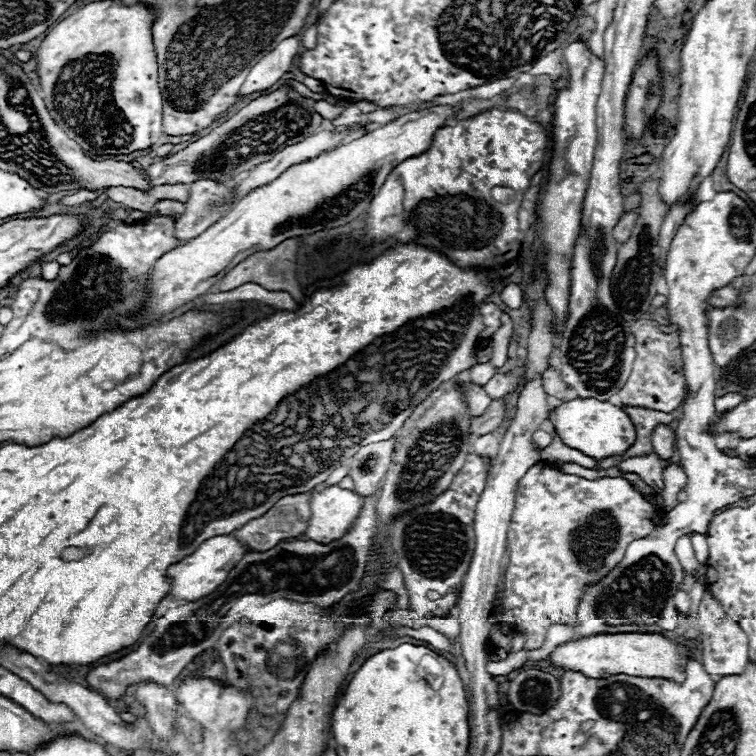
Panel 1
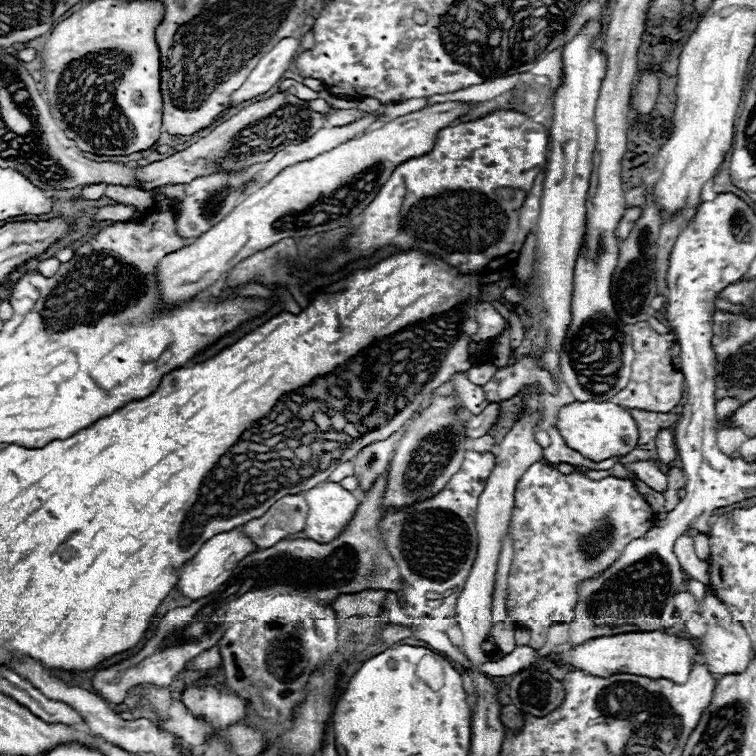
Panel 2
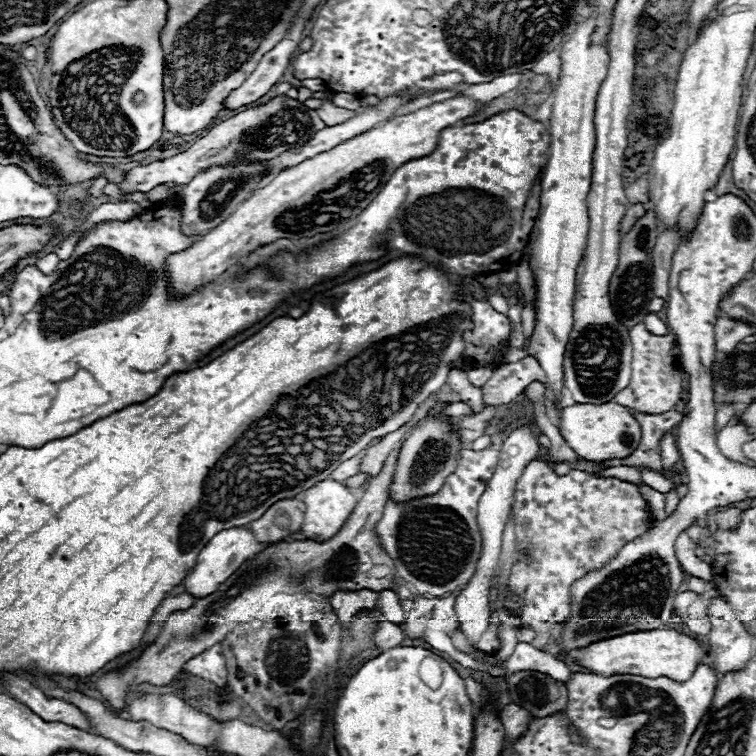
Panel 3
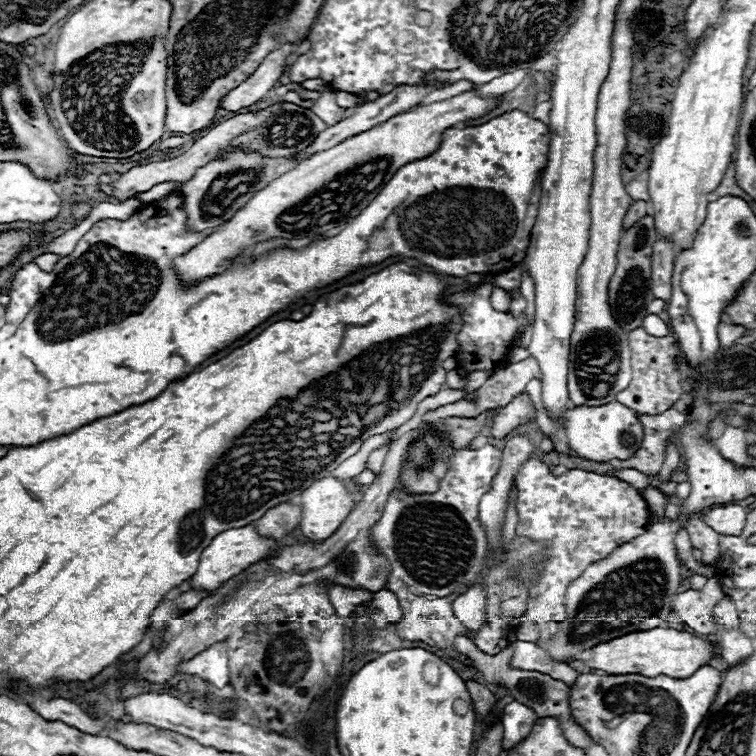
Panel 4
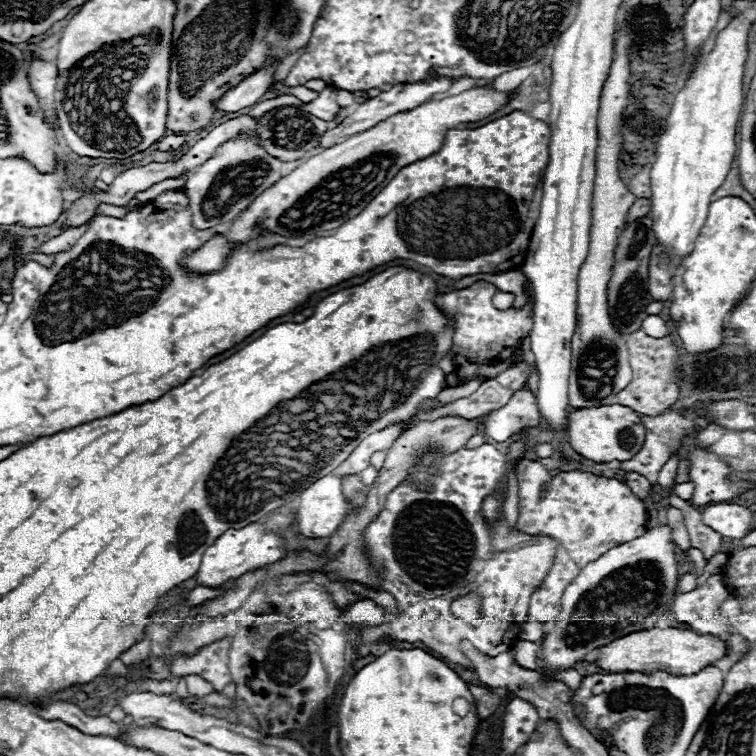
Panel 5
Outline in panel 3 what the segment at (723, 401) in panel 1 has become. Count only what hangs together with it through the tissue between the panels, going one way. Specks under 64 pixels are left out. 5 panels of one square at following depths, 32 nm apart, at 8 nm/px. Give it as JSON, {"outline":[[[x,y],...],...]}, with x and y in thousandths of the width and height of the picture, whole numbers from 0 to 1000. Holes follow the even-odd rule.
{"outline":[[[950,534],[950,545],[947,545],[947,571],[952,571],[955,566],[963,563],[966,553],[971,548],[971,537],[968,534]]]}

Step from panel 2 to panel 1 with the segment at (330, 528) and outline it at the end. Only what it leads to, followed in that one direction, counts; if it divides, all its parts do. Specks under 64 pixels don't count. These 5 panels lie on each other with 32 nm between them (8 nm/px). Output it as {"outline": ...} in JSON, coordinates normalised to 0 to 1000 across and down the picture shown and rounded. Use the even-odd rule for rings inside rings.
{"outline":[[[447,640],[434,646],[415,646],[410,656],[410,690],[402,704],[407,714],[421,714],[421,720],[437,720],[437,714],[447,714],[463,693],[468,693],[468,683],[474,683],[479,672],[479,659],[466,648],[455,648]]]}

